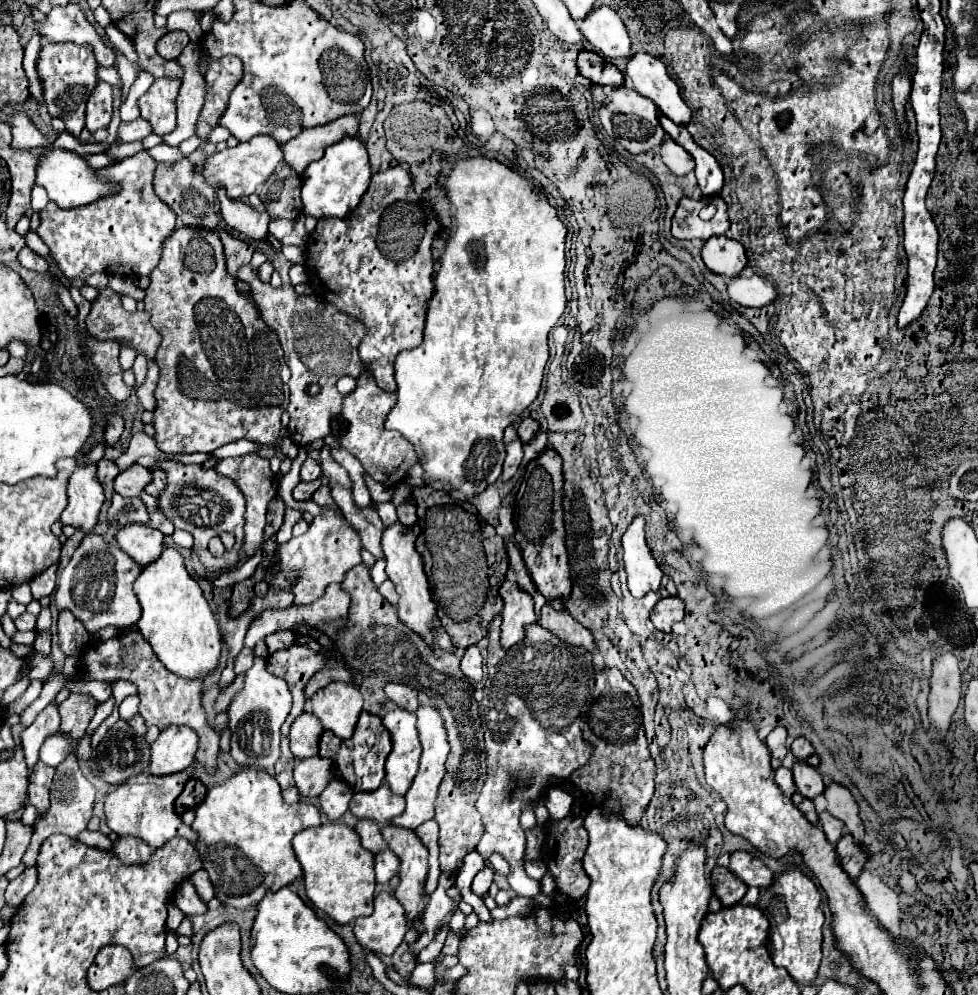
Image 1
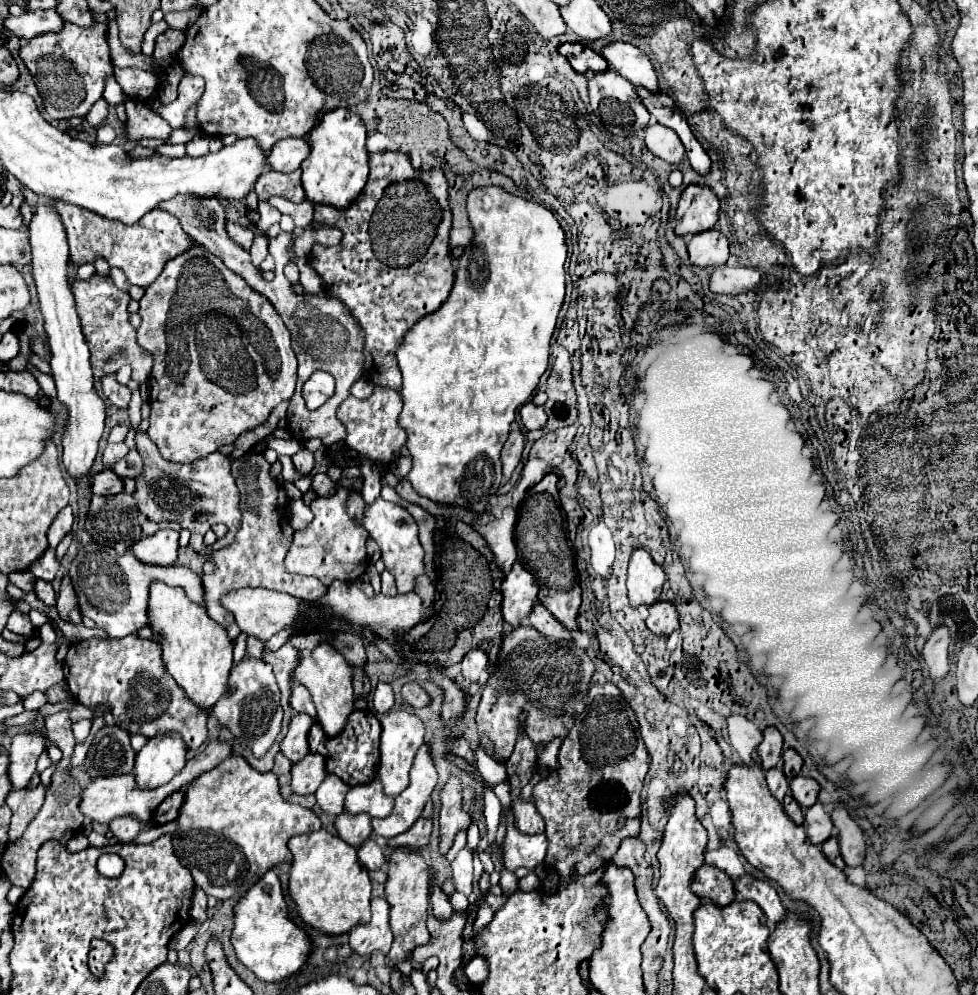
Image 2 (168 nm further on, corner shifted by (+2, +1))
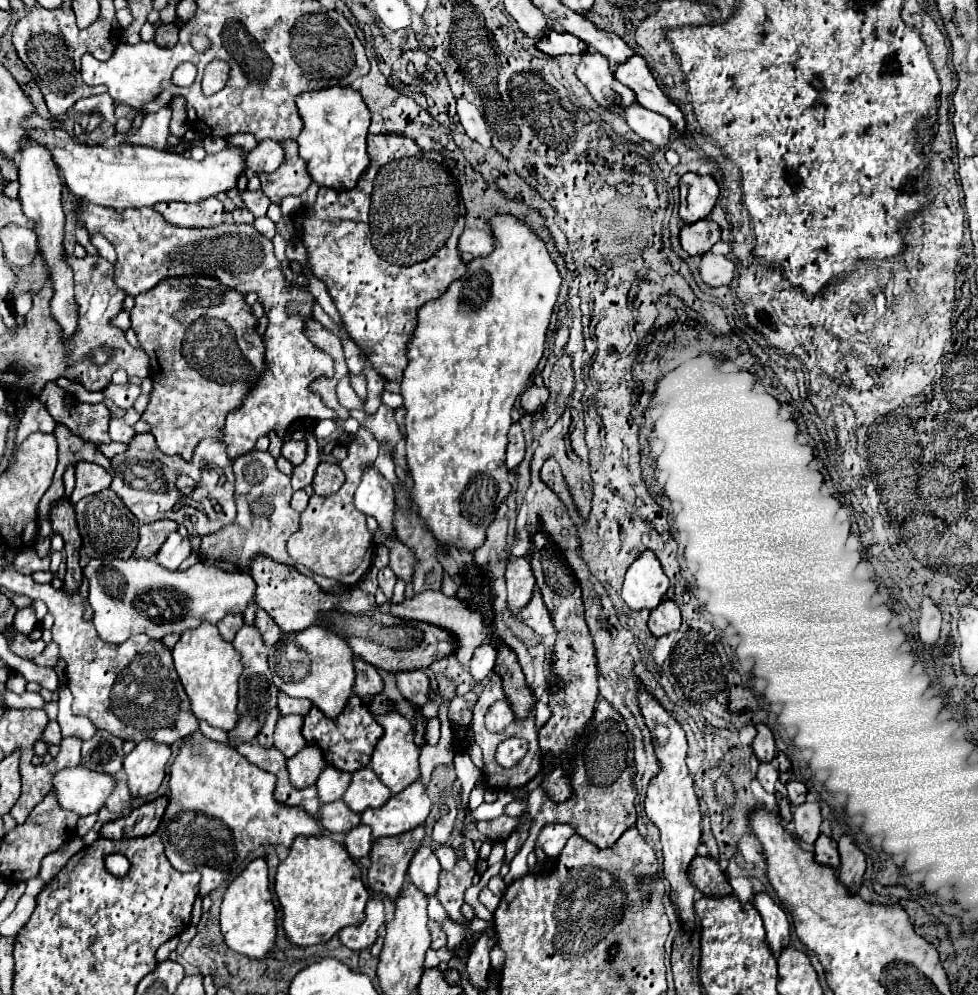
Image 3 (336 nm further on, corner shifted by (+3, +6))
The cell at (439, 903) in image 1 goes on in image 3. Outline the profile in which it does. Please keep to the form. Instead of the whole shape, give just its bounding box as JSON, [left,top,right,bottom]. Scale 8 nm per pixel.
[453,751,480,807]

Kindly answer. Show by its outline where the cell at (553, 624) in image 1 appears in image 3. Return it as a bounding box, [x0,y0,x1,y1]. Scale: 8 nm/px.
[519,588,553,636]

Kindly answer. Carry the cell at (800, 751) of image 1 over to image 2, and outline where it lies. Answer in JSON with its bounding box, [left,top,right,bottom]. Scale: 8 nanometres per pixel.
[782,749,804,779]

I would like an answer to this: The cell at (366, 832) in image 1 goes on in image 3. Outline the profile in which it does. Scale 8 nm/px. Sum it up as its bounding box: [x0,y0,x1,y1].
[321,800,359,834]

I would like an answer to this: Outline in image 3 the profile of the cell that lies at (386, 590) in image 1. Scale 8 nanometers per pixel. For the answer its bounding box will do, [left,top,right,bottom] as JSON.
[379,568,395,598]

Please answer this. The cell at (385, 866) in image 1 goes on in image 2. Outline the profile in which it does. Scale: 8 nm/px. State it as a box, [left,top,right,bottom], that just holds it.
[358,839,386,869]

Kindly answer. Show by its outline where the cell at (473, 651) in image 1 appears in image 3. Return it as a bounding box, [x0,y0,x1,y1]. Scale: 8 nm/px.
[471,642,497,682]

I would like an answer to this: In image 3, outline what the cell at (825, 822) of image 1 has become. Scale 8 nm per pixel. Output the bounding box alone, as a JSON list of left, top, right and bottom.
[793,802,821,844]

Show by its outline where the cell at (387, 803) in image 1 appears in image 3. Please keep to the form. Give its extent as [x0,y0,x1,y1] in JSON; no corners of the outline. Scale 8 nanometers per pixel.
[343,768,391,814]

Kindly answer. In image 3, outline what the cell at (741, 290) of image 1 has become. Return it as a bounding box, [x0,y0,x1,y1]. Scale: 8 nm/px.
[699,252,735,286]

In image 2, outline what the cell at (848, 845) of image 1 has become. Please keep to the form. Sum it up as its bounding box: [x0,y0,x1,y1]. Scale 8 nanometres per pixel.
[822,837,846,869]

